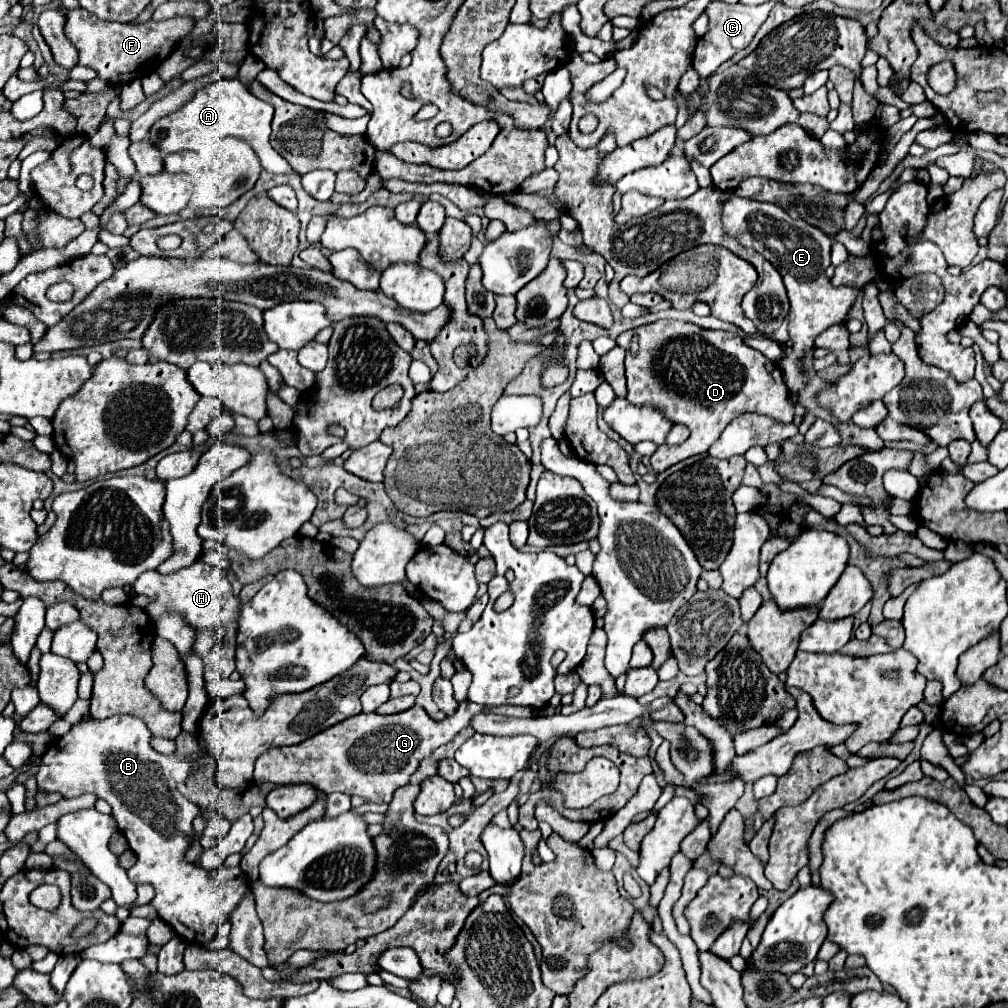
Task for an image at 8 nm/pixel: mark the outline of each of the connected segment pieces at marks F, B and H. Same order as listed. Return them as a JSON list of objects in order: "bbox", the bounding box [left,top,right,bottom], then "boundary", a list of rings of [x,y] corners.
[{"bbox":[57,7,195,85],"boundary":[[[59,7],[57,11],[65,17],[65,35],[69,37],[69,41],[79,51],[79,61],[77,63],[93,69],[97,73],[97,79],[103,79],[109,85],[125,85],[133,79],[141,79],[145,75],[151,75],[179,47],[181,39],[187,37],[189,31],[195,25],[195,21],[191,17],[173,17],[173,19],[165,19],[165,21],[147,21],[147,23],[125,23],[125,25],[121,25],[121,23],[101,21],[101,19],[93,17],[91,13],[85,13],[85,9],[81,9],[81,7],[77,7],[77,9]]]},{"bbox":[37,715,249,945],"boundary":[[[113,715],[113,717],[107,717],[107,719],[83,719],[83,721],[75,723],[75,725],[69,729],[69,733],[65,733],[63,737],[59,737],[59,739],[53,743],[53,747],[49,747],[49,749],[45,751],[45,757],[41,757],[41,765],[39,765],[39,773],[37,773],[37,785],[39,785],[39,789],[43,789],[43,791],[59,791],[63,797],[77,797],[77,795],[83,795],[83,793],[93,793],[93,795],[105,799],[105,801],[111,805],[111,809],[113,809],[111,815],[117,819],[121,833],[125,835],[125,839],[129,841],[129,847],[131,847],[131,849],[135,851],[135,855],[137,855],[137,863],[127,871],[129,879],[131,879],[135,885],[139,885],[139,881],[141,881],[141,883],[153,885],[155,897],[153,897],[153,901],[151,901],[151,907],[157,909],[159,917],[161,917],[165,923],[169,923],[181,939],[185,939],[187,943],[207,945],[209,941],[215,939],[215,935],[219,933],[221,923],[223,923],[225,919],[229,919],[229,913],[231,913],[231,911],[235,909],[235,905],[241,901],[243,893],[245,893],[247,887],[249,887],[249,879],[241,873],[239,867],[235,867],[235,869],[219,867],[215,873],[209,873],[209,871],[201,869],[197,863],[189,863],[189,865],[185,863],[183,857],[185,857],[185,851],[187,851],[189,845],[191,845],[191,839],[189,839],[189,837],[193,835],[193,825],[191,825],[191,823],[193,823],[193,819],[199,815],[199,807],[197,807],[195,803],[191,803],[189,799],[185,799],[185,797],[177,791],[177,785],[179,785],[181,781],[185,781],[187,775],[189,775],[197,765],[195,765],[195,763],[181,763],[175,755],[169,755],[169,757],[167,757],[167,755],[157,753],[157,751],[151,747],[149,741],[151,741],[149,729],[147,729],[147,725],[145,725],[139,717],[131,717],[131,715]]]},{"bbox":[133,561,241,647],"boundary":[[[195,561],[191,567],[179,569],[169,575],[161,575],[159,571],[145,571],[141,577],[137,577],[133,591],[151,597],[151,603],[145,607],[145,613],[153,623],[165,613],[179,613],[185,623],[195,629],[195,633],[211,629],[217,637],[217,643],[221,643],[223,647],[225,635],[231,631],[237,633],[241,601],[233,595],[229,579],[217,567]]]}]

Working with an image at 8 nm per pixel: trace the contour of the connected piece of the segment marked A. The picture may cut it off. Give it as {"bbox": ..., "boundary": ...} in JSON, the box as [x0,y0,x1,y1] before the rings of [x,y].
{"bbox":[147,79,295,175],"boundary":[[[219,79],[203,89],[199,89],[191,101],[181,105],[177,111],[169,113],[161,121],[155,121],[155,125],[149,129],[147,139],[161,151],[161,155],[171,155],[177,151],[197,149],[207,139],[221,139],[227,135],[239,137],[251,145],[251,149],[257,153],[261,167],[269,173],[281,173],[291,175],[295,173],[293,167],[287,163],[285,157],[281,157],[271,147],[271,121],[273,121],[273,107],[261,99],[257,99],[239,79]]]}

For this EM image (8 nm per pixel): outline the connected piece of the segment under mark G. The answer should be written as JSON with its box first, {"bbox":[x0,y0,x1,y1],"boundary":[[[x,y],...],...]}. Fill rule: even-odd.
{"bbox":[255,701,537,803],"boundary":[[[463,701],[453,717],[445,717],[443,721],[433,721],[421,705],[413,705],[411,709],[395,715],[379,715],[379,713],[359,713],[349,717],[299,745],[289,747],[273,747],[265,751],[255,761],[255,781],[257,783],[311,783],[323,793],[345,793],[359,795],[371,803],[389,803],[391,795],[397,787],[409,783],[409,775],[417,769],[419,761],[431,757],[433,751],[445,743],[449,743],[463,727],[471,723],[477,713],[499,713],[511,717],[535,717],[537,711],[531,707],[485,707],[471,701]],[[351,749],[359,755],[359,761],[351,759]]]}

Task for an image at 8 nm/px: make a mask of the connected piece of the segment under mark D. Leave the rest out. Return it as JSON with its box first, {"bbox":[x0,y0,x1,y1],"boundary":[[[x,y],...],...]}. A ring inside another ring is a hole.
{"bbox":[617,319,793,473],"boundary":[[[661,319],[661,321],[649,323],[649,325],[637,327],[637,329],[623,331],[617,337],[617,345],[621,345],[623,349],[629,349],[629,339],[635,333],[641,337],[641,343],[639,343],[637,355],[631,355],[627,351],[627,357],[625,357],[627,401],[633,405],[653,405],[655,409],[665,413],[665,417],[669,417],[669,421],[681,423],[681,425],[689,427],[689,431],[691,431],[689,439],[681,447],[663,447],[663,445],[657,447],[657,451],[651,455],[651,469],[655,473],[661,473],[667,467],[671,467],[687,457],[705,453],[719,439],[723,429],[741,413],[759,413],[759,415],[771,417],[779,423],[793,421],[793,405],[787,403],[789,391],[785,389],[781,369],[773,361],[769,361],[763,353],[743,345],[743,339],[739,335],[727,333],[727,331],[703,329],[693,323]]]}

